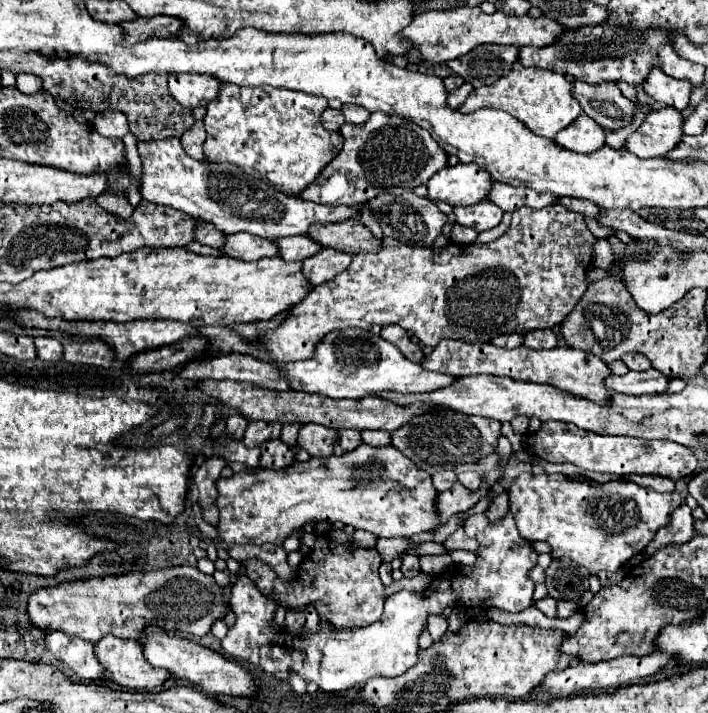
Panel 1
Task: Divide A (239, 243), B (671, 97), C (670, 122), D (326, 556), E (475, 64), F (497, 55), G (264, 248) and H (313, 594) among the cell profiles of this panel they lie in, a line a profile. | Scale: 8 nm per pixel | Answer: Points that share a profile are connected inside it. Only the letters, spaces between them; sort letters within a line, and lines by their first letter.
A G
B
C
D H
E F

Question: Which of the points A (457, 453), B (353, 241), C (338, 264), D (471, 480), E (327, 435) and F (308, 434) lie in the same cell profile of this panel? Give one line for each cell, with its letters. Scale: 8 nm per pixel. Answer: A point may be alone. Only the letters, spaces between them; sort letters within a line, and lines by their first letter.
A
B
C
D
E F

